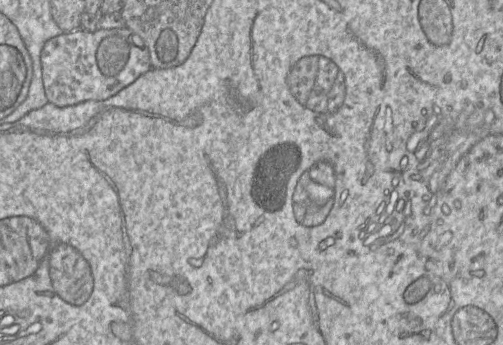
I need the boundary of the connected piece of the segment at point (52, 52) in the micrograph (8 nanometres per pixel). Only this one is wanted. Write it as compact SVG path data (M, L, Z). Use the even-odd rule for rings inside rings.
M127 27L64 32L44 44L41 66L48 102L58 107L108 99L152 68L146 44Z

